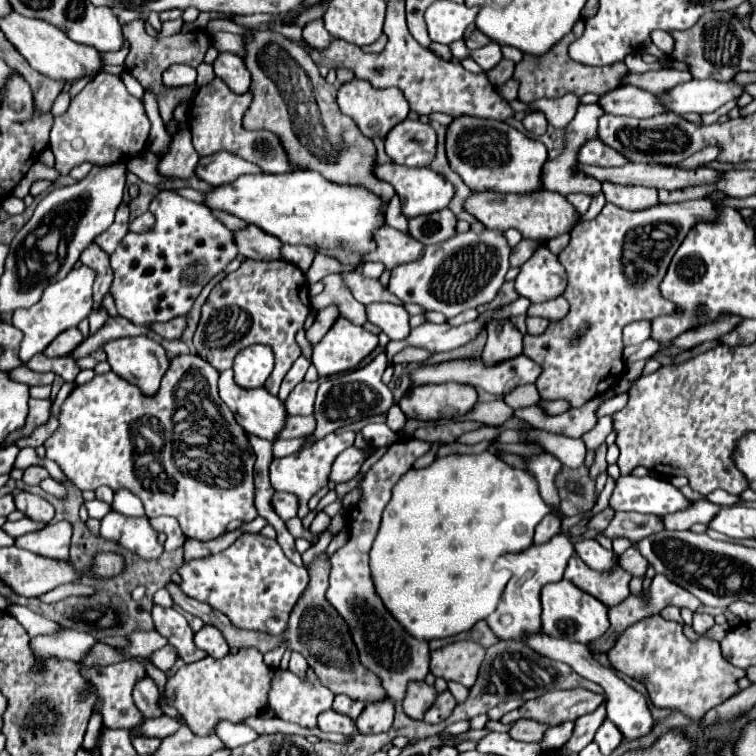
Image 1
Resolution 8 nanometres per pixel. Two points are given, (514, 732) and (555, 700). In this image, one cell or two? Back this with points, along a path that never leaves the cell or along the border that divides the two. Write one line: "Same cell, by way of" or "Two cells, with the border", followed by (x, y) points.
Two cells, with the border (511, 724), (515, 722), (515, 720), (518, 720), (519, 718), (523, 717), (529, 720), (534, 720), (539, 724), (546, 724), (548, 727)

